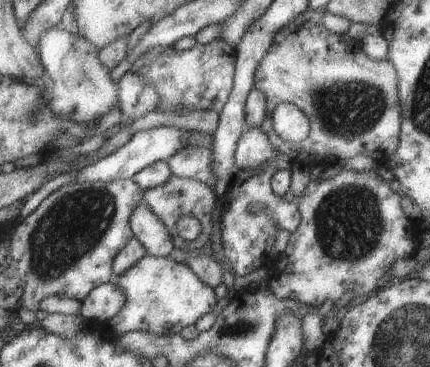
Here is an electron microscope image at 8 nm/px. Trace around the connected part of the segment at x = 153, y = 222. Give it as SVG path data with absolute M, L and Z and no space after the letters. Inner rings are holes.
M144 199L137 204L130 222L133 236L145 245L148 255L168 257L175 249L166 225L151 211Z

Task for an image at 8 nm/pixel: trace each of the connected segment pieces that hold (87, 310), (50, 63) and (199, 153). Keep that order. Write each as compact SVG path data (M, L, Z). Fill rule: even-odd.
M104 283L97 286L82 301L82 316L88 321L101 324L110 320L125 303L125 294L117 284Z
M63 25L46 31L40 39L41 57L47 71L54 75L54 97L51 107L56 114L69 119L95 125L110 110L119 107L120 88L110 77L111 69L98 59L99 48L78 30Z
M204 145L184 147L173 154L167 163L170 165L172 175L196 179L214 188L216 175L213 172L212 155L212 151Z

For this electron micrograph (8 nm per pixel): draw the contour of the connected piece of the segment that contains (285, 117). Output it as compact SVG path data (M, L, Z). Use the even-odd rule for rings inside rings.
M292 103L279 104L272 111L273 127L281 139L290 143L303 141L311 131L308 117Z

